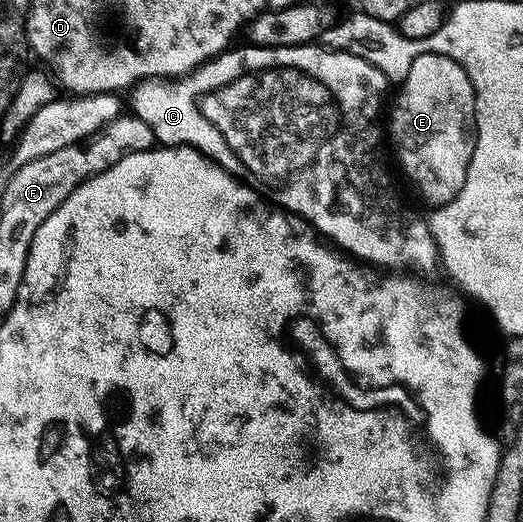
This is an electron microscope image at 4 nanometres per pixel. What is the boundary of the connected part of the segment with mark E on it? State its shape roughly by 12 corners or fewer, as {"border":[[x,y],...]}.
{"border":[[450,57],[412,61],[388,143],[431,208],[464,189],[474,86]]}

